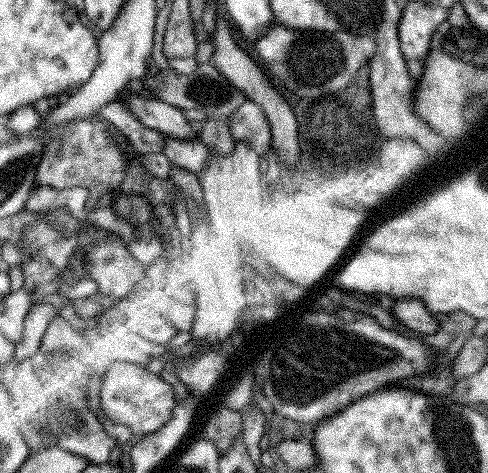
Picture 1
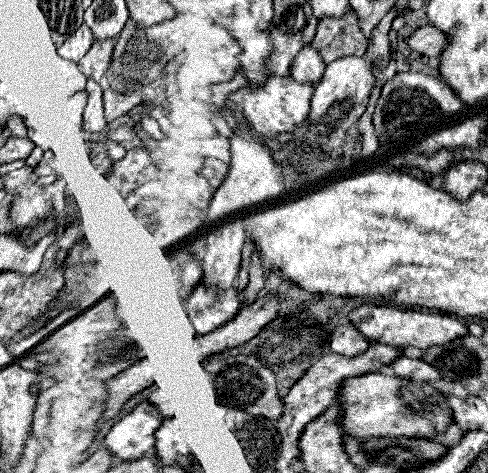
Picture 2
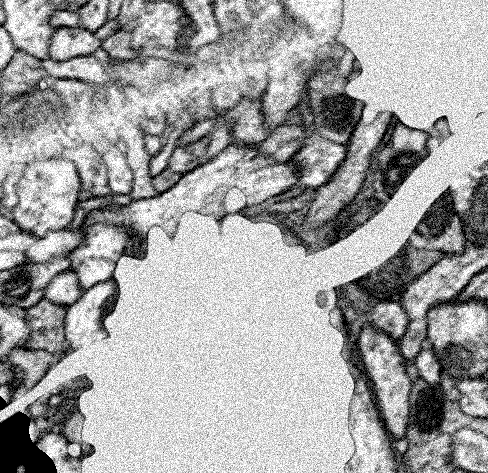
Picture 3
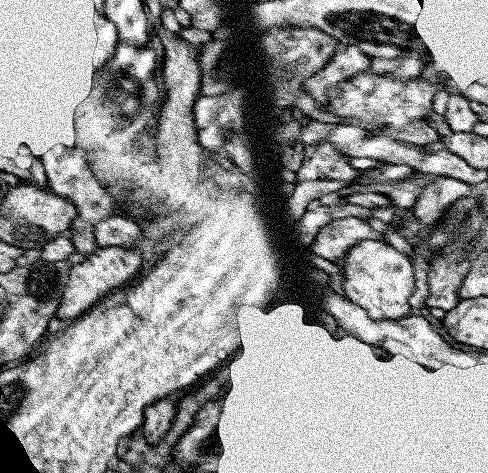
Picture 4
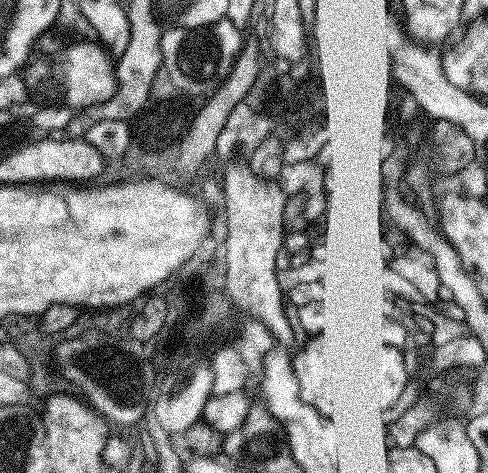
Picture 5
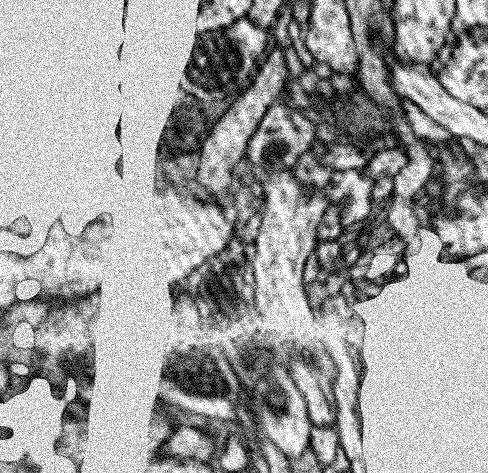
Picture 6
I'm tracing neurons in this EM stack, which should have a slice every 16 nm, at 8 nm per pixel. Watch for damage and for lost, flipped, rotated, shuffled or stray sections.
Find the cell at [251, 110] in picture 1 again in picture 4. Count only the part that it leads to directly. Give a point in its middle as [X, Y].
[220, 120]

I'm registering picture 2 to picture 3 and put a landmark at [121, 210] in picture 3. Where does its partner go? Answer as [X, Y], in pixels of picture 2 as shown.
[235, 127]

